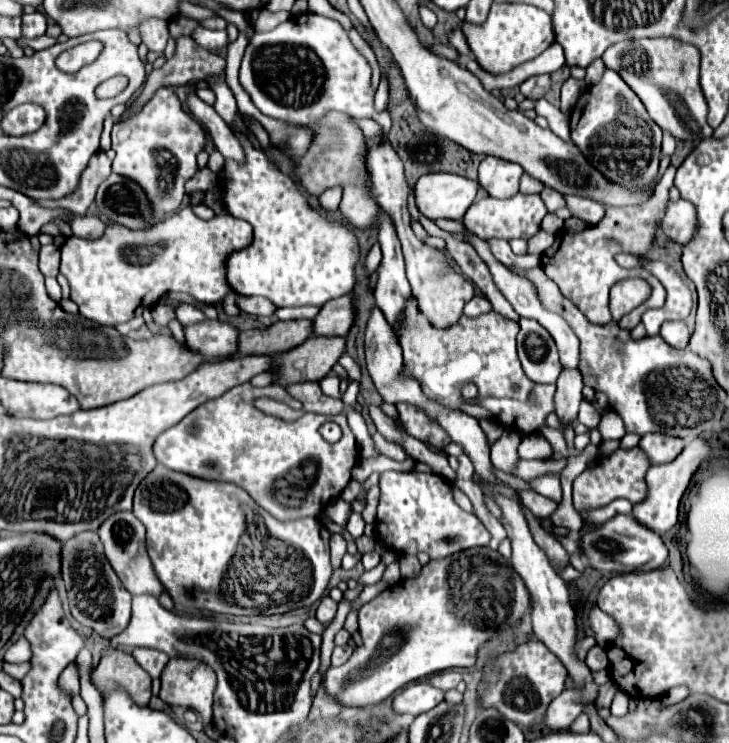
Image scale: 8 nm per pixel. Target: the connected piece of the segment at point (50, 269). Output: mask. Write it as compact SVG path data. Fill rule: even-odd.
M54 244L40 248L40 272L44 276L58 276L60 266L60 250Z

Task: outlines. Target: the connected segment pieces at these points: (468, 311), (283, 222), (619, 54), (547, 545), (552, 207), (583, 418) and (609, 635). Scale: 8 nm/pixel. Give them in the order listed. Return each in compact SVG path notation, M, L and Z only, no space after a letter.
M474 296L474 298L464 306L464 314L470 316L470 318L480 316L480 314L486 314L486 312L490 312L490 310L492 310L492 304L490 304L486 298L482 298L482 296Z
M210 76L206 78L208 86L216 94L214 110L224 118L224 122L232 128L234 136L240 140L246 160L236 162L232 158L224 160L222 180L224 180L224 208L234 218L244 218L246 222L252 222L254 226L254 240L250 246L236 250L226 260L226 276L230 288L240 296L264 296L274 306L304 306L314 304L322 306L332 298L348 294L356 284L356 266L360 266L360 246L358 238L354 234L354 228L344 222L340 214L328 214L320 210L320 206L310 204L310 200L300 192L294 178L278 170L266 156L262 148L256 148L252 140L238 128L240 116L236 108L236 100L232 90L226 84L226 76Z
M678 38L630 40L610 46L602 54L602 60L606 68L618 72L638 94L650 118L662 130L668 130L676 140L702 140L710 136L710 126L706 124L708 106L698 82L700 50L696 46L680 42Z
M524 508L524 512L526 512L526 518L528 518L530 526L532 526L532 536L534 536L536 544L542 546L542 550L544 550L544 554L548 556L552 568L554 568L556 572L562 572L566 566L570 566L570 556L568 556L568 552L562 548L560 542L556 542L554 536L546 534L546 532L540 528L540 524L534 520L534 516L532 516L526 508Z
M544 188L542 192L540 192L540 196L542 196L542 200L544 200L544 204L546 204L546 208L548 208L548 212L555 212L558 210L558 206L566 206L564 204L564 198L562 198L562 194L560 192L556 192L556 190L552 190L552 188Z
M582 402L580 404L580 412L578 412L578 422L582 422L586 428L596 428L598 426L598 422L600 422L600 412L594 408L594 404L590 404L590 402Z
M592 606L588 620L590 620L590 628L594 632L594 638L600 646L606 646L612 638L616 638L618 630L616 630L614 620L608 614L604 614L598 606Z

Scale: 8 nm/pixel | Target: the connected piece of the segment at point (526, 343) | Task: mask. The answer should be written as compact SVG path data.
M520 318L518 358L526 376L536 384L554 384L562 372L556 344L536 320Z

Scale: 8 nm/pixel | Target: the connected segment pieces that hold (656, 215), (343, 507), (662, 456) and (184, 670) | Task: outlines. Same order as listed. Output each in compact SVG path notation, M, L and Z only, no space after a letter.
M668 166L666 172L662 174L660 182L656 184L654 196L646 204L606 208L606 216L598 224L594 224L594 226L590 226L590 228L586 228L584 232L578 232L578 234L560 230L556 234L556 242L542 254L542 268L548 274L548 278L552 278L558 284L560 292L568 300L572 300L578 306L578 310L590 322L608 324L612 320L610 306L608 306L608 302L610 302L608 292L618 280L626 280L626 278L644 278L652 286L652 294L644 304L640 304L638 308L634 308L632 312L628 312L626 316L620 318L620 322L618 322L620 328L632 330L640 322L640 316L642 316L644 310L664 304L666 290L656 278L652 278L650 274L644 274L642 270L624 270L624 268L620 268L614 262L614 256L618 252L630 252L630 254L644 256L644 252L648 250L648 246L650 246L650 242L652 242L652 238L654 238L654 234L658 230L660 214L664 214L664 206L668 202L668 190L670 190L670 186L674 182L674 174L676 174L676 166Z
M328 504L324 512L330 516L330 520L334 520L338 526L344 528L352 514L352 506L350 504Z
M646 434L640 444L642 452L648 456L650 466L672 462L684 448L682 438L668 438L664 434Z
M174 658L164 668L160 676L162 690L160 698L176 708L188 708L200 714L204 726L212 722L212 694L216 688L216 674L204 662L192 662L184 658Z

